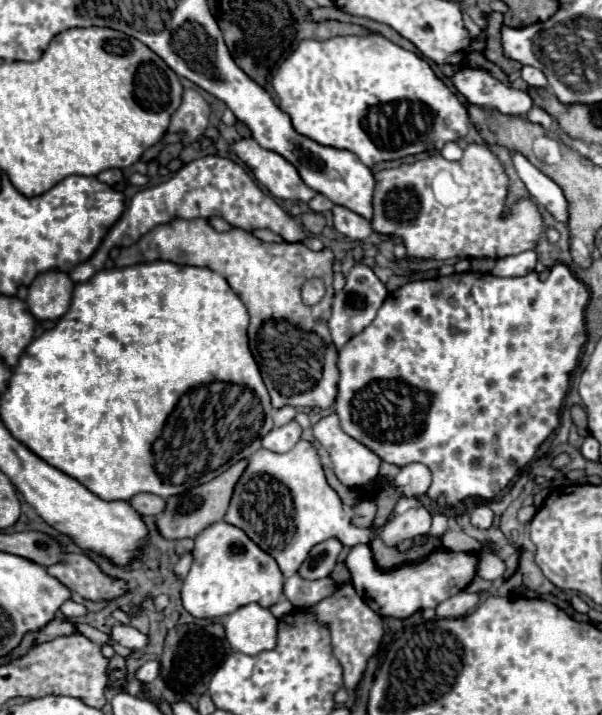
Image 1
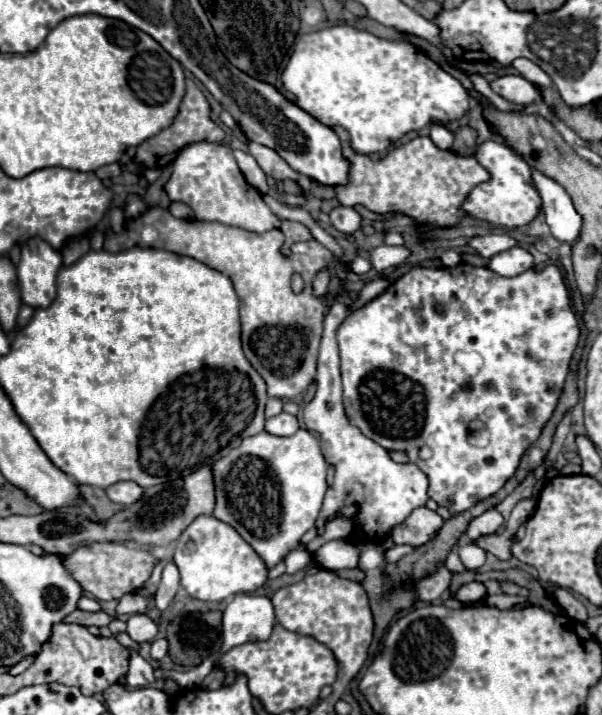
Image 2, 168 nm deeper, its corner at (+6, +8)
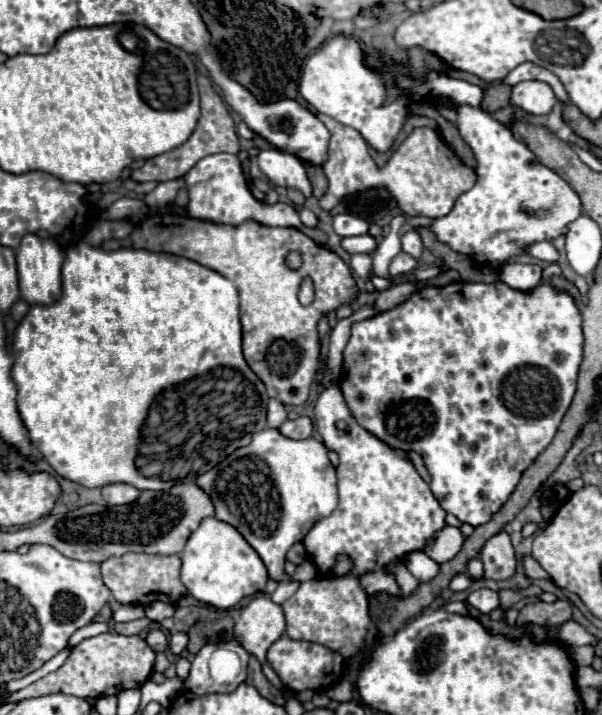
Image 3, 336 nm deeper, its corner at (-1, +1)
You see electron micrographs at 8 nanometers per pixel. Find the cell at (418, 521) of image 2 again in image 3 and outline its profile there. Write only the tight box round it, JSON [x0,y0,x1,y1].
[423,526,465,564]

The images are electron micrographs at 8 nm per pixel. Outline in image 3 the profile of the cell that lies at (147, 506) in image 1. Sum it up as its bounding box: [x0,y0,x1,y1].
[103,484,139,506]

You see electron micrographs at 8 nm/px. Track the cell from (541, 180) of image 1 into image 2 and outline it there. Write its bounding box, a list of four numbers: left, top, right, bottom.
[532,169,582,245]

